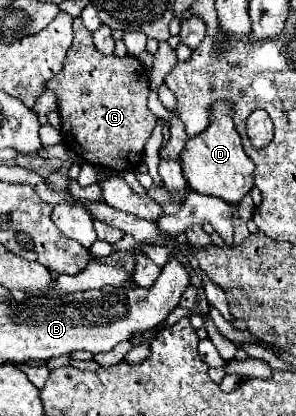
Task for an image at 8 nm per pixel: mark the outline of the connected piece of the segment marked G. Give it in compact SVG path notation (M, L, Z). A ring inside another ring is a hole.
M73 18L73 46L69 48L65 56L65 68L63 74L53 76L47 82L47 88L57 94L59 104L59 116L61 116L61 132L63 142L85 162L101 168L111 170L133 170L141 162L141 152L151 136L153 128L157 126L157 118L147 108L147 96L149 96L149 78L145 66L135 56L105 56L101 54L95 44L91 42L91 32L83 26L81 18Z

